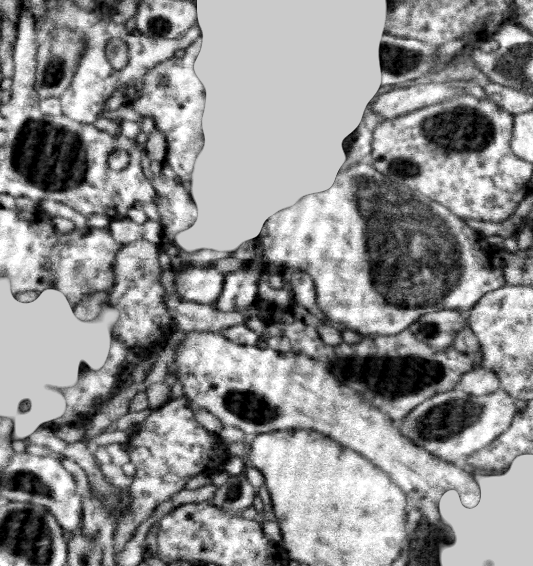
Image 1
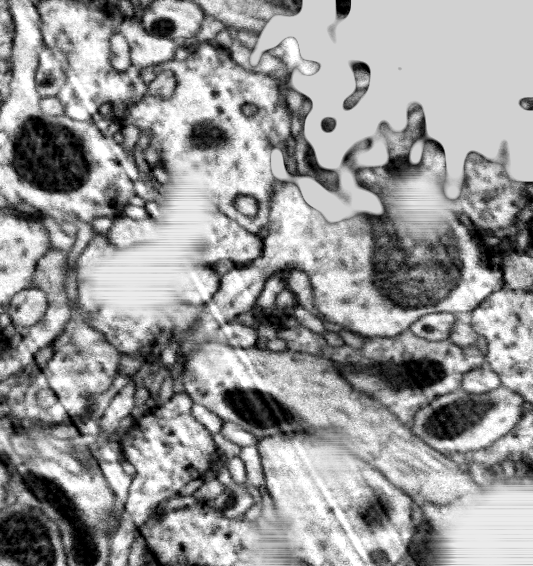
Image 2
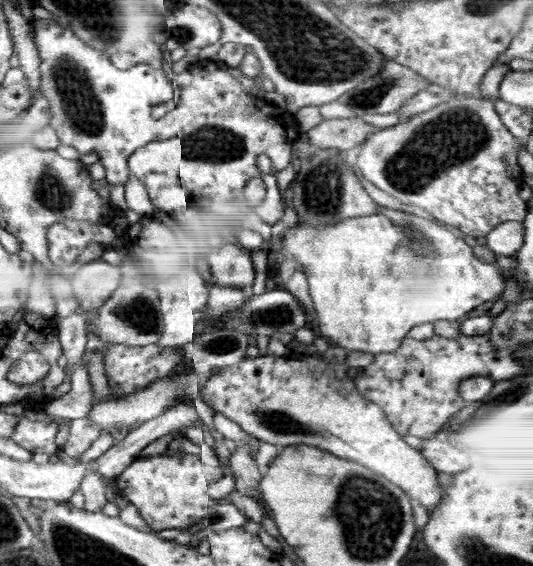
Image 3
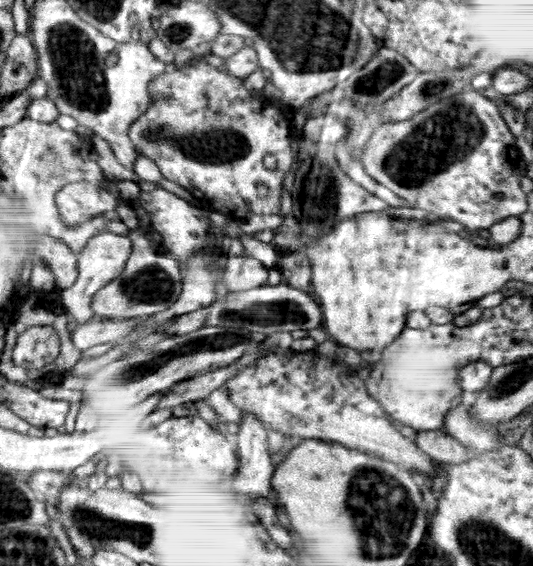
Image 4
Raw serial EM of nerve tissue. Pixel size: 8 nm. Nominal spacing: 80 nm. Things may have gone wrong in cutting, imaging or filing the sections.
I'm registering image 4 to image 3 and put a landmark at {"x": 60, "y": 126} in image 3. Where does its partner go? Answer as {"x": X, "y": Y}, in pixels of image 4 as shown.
{"x": 62, "y": 97}

